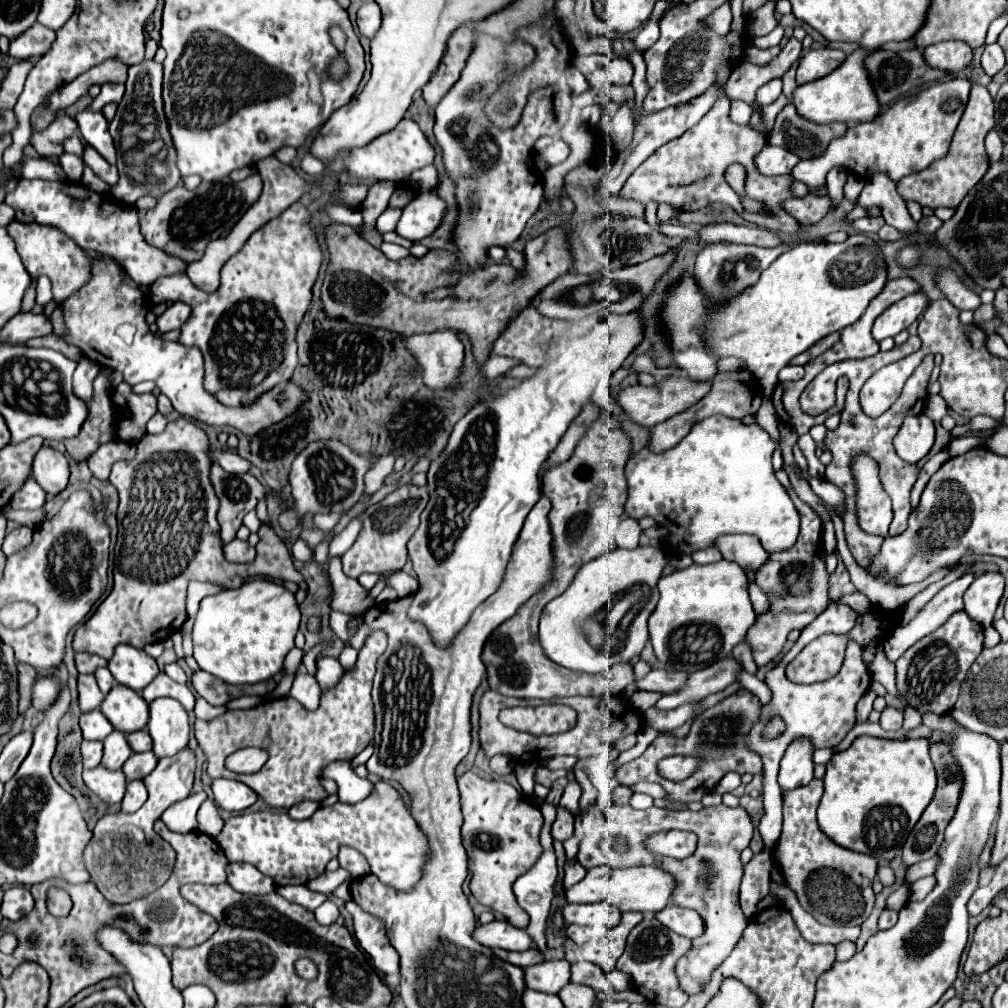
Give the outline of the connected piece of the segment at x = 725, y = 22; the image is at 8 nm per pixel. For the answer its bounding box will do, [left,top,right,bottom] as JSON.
[710,4,732,34]

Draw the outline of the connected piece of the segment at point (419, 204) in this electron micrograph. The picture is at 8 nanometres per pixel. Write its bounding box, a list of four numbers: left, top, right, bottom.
[396,192,446,240]

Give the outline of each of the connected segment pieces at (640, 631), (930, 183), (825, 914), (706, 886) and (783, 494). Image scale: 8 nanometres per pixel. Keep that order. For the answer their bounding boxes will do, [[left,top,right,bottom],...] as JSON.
[[540,546,668,674],[898,84,994,208],[774,778,878,926],[604,804,752,994],[626,415,800,554]]

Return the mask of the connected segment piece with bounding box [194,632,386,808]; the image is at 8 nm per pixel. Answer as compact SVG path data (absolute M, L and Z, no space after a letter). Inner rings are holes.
M374 632L360 650L354 670L342 676L338 688L334 688L330 696L320 698L320 706L314 712L306 712L302 704L290 704L290 696L284 696L262 702L250 710L228 710L212 722L196 720L194 734L206 754L206 774L210 778L232 778L244 782L272 808L290 808L302 800L324 800L326 792L320 786L322 768L334 760L352 760L372 740L374 710L370 688L376 672L376 660L384 650L386 636L382 636L382 632ZM246 746L264 748L268 752L266 764L248 776L226 770L226 756Z

